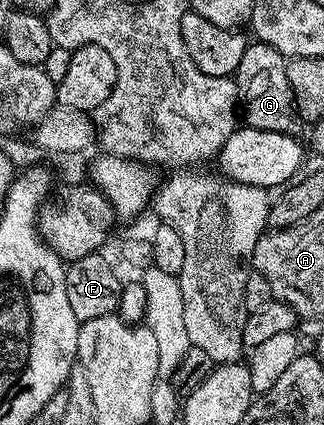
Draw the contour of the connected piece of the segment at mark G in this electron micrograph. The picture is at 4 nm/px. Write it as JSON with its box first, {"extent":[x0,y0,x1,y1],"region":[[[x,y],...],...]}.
{"extent":[233,40,301,136],"region":[[[255,40],[247,45],[245,56],[241,56],[241,64],[237,64],[233,75],[239,88],[241,118],[246,125],[265,132],[281,132],[292,136],[300,133],[301,123],[299,113],[295,110],[293,88],[289,88],[287,64],[288,59],[277,52],[277,48],[269,48],[269,44]]]}

